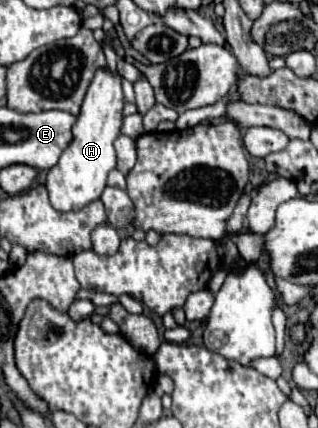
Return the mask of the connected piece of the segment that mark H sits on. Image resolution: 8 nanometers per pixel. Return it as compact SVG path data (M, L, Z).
M99 69L87 89L87 95L81 105L81 113L77 115L75 127L71 129L73 139L71 143L63 149L61 159L55 167L49 169L47 173L47 191L49 191L49 201L57 211L77 211L83 209L87 203L95 201L101 197L105 185L107 185L107 175L111 169L115 169L117 155L115 155L115 139L121 135L121 125L123 125L123 87L121 87L121 75L113 73L111 69Z

